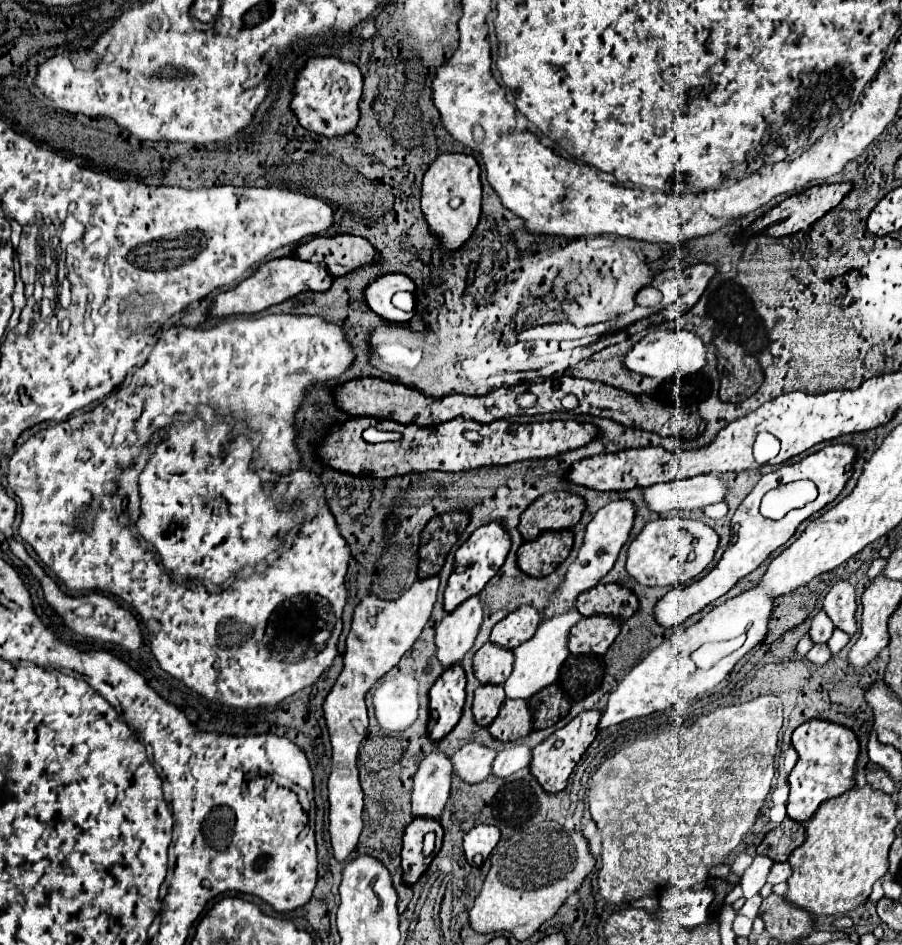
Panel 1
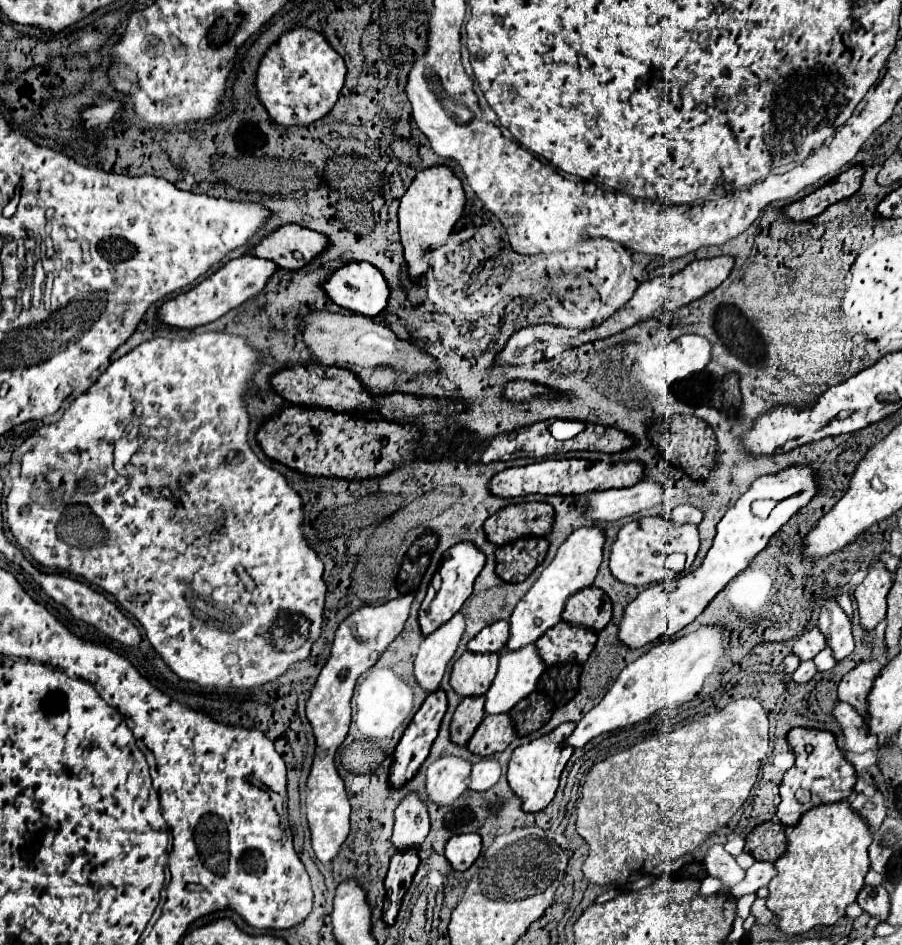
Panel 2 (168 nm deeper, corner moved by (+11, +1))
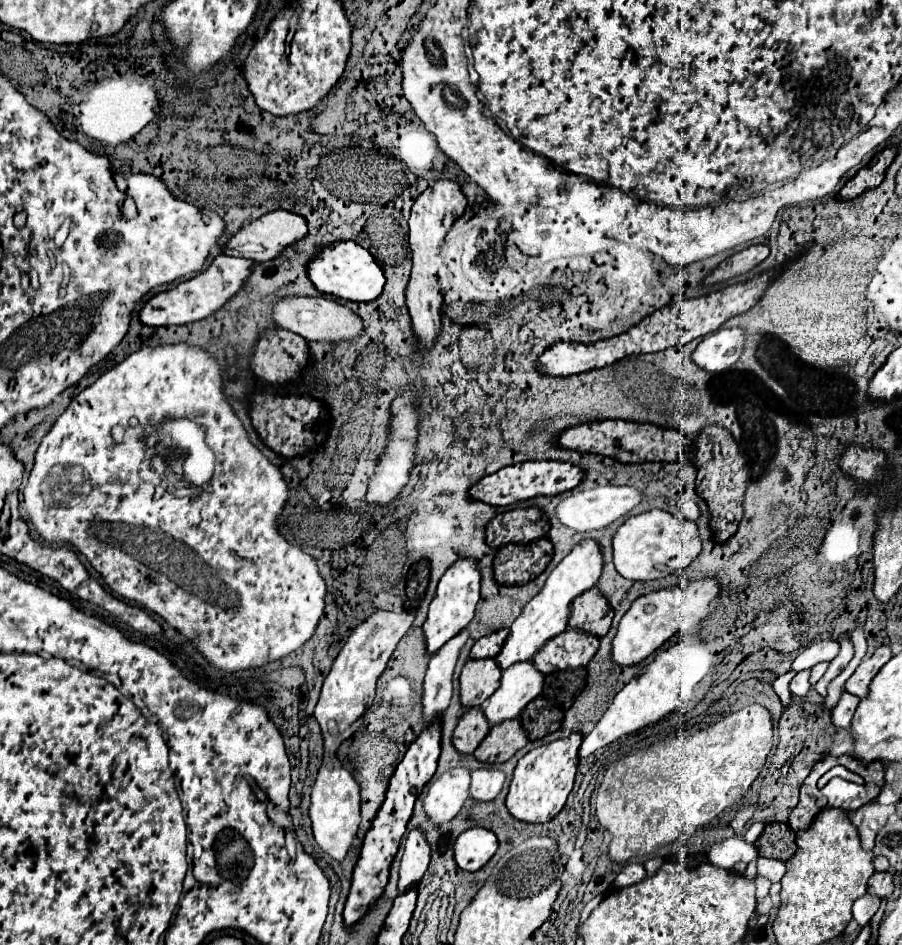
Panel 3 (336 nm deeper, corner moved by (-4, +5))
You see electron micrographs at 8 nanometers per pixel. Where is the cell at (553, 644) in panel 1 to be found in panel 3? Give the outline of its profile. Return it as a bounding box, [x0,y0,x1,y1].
[481,662,543,726]

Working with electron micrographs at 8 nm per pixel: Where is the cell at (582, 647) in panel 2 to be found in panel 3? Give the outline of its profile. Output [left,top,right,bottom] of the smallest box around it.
[533,630,599,674]

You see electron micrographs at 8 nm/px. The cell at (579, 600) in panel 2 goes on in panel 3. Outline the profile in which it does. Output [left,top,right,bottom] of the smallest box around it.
[569,588,613,638]

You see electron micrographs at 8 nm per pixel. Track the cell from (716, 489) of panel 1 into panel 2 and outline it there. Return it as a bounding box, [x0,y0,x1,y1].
[586,480,666,522]

